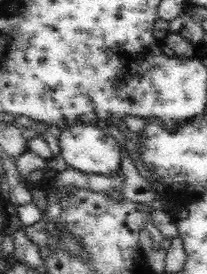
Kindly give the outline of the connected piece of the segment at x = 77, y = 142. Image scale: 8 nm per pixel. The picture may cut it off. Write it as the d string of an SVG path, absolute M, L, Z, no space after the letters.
M92 123L67 128L58 141L68 168L100 177L116 177L121 171L120 144Z

